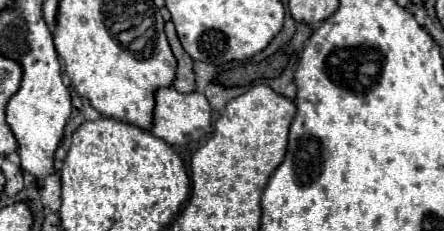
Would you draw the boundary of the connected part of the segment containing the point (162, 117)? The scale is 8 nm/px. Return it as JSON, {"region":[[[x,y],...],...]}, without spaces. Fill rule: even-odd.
{"region":[[[172,87],[160,89],[156,93],[156,109],[154,109],[154,125],[150,133],[154,137],[164,139],[170,145],[186,145],[190,141],[198,141],[208,137],[212,131],[212,109],[204,93],[178,93]]]}

